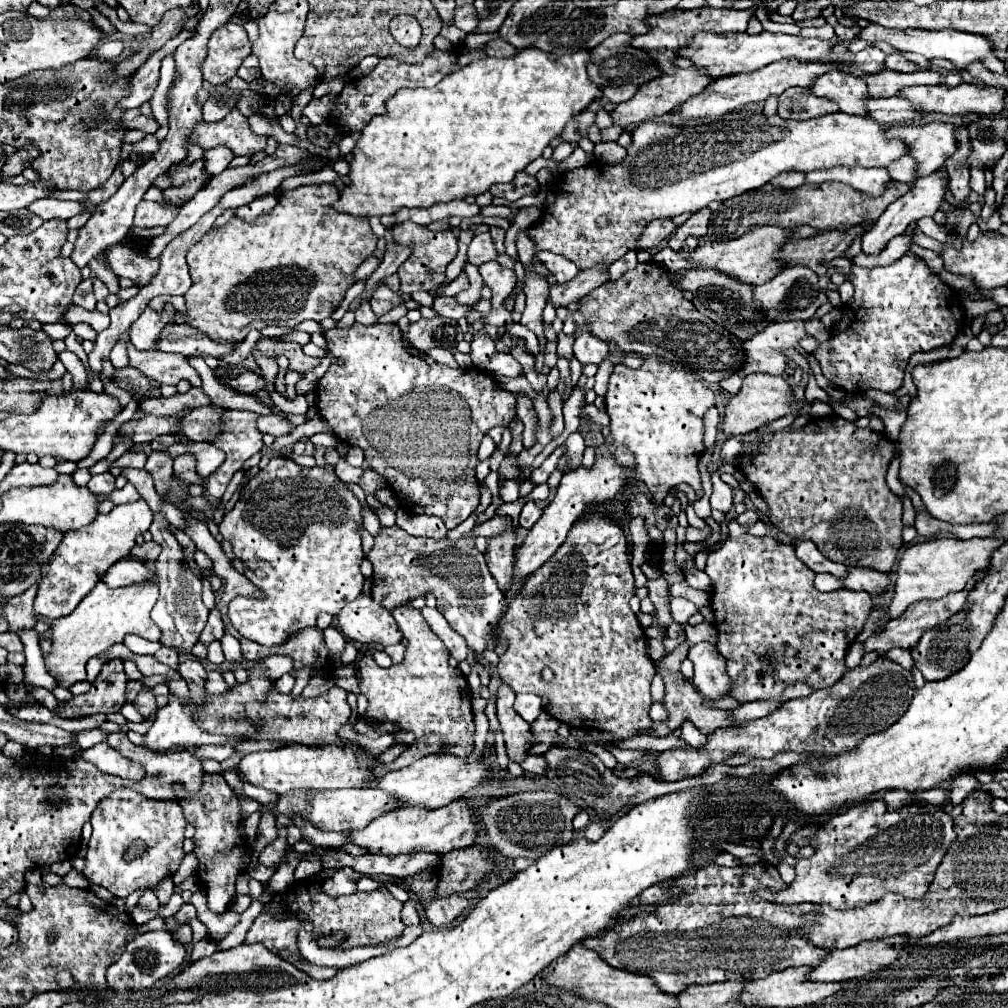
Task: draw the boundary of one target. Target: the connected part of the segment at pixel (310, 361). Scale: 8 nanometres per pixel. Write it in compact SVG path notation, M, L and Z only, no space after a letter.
M289 344L287 348L287 358L289 358L289 368L295 370L295 372L307 372L307 370L313 370L317 364L319 364L319 358L309 358L303 354L301 346L297 344Z

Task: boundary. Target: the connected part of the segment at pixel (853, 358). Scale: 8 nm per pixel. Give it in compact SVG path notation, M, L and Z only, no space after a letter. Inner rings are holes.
M905 254L897 262L873 270L853 266L847 280L853 282L855 286L855 298L849 306L845 306L845 314L837 324L837 328L833 330L831 340L817 348L815 358L821 364L825 378L833 386L849 394L861 394L871 388L883 392L895 392L901 386L909 358L915 352L929 352L939 346L949 346L959 334L961 324L965 320L955 290L949 288L945 282L941 282L935 274L931 274L927 264L919 260L915 254Z

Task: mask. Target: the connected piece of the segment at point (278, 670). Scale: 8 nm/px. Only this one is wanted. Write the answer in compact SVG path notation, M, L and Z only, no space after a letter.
M269 656L265 658L263 664L267 666L267 670L271 672L271 678L273 680L277 680L279 676L283 676L283 674L287 674L287 672L291 672L293 670L293 658L291 656Z

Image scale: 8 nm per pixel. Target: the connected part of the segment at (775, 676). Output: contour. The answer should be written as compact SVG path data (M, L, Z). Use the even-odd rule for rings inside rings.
M747 532L739 538L729 536L719 550L709 552L705 574L713 582L709 606L713 608L715 626L719 632L717 648L727 660L727 674L731 678L727 696L739 700L741 704L755 700L779 700L785 688L795 682L803 682L811 690L827 688L837 682L845 674L845 654L851 640L857 640L873 612L873 600L867 592L845 588L819 592L813 586L813 570L809 570L809 566L795 556L793 546L777 542L769 536L755 538Z

